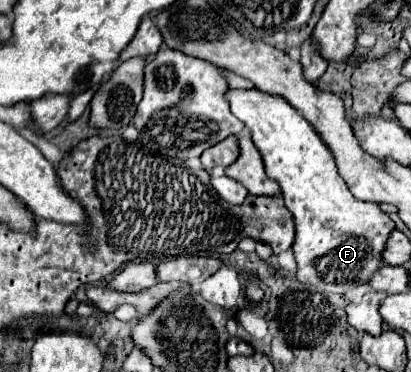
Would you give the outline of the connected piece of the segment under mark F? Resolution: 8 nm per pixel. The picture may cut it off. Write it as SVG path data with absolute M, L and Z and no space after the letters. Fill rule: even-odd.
M230 89L226 95L230 111L250 129L268 177L280 183L286 197L284 203L294 215L296 241L292 251L298 265L298 281L330 293L346 293L354 283L364 285L384 265L380 253L394 231L394 221L380 211L378 203L358 201L350 193L338 175L330 149L290 103L258 89Z

